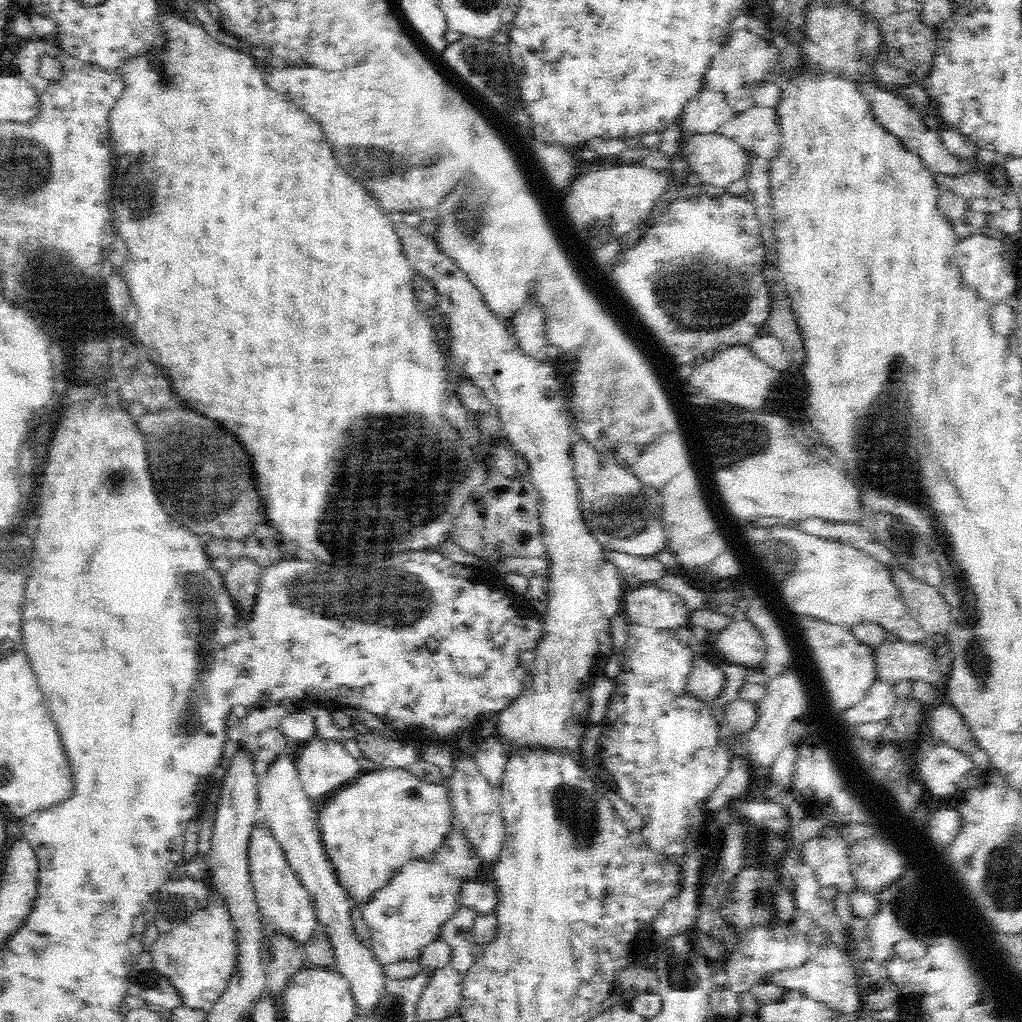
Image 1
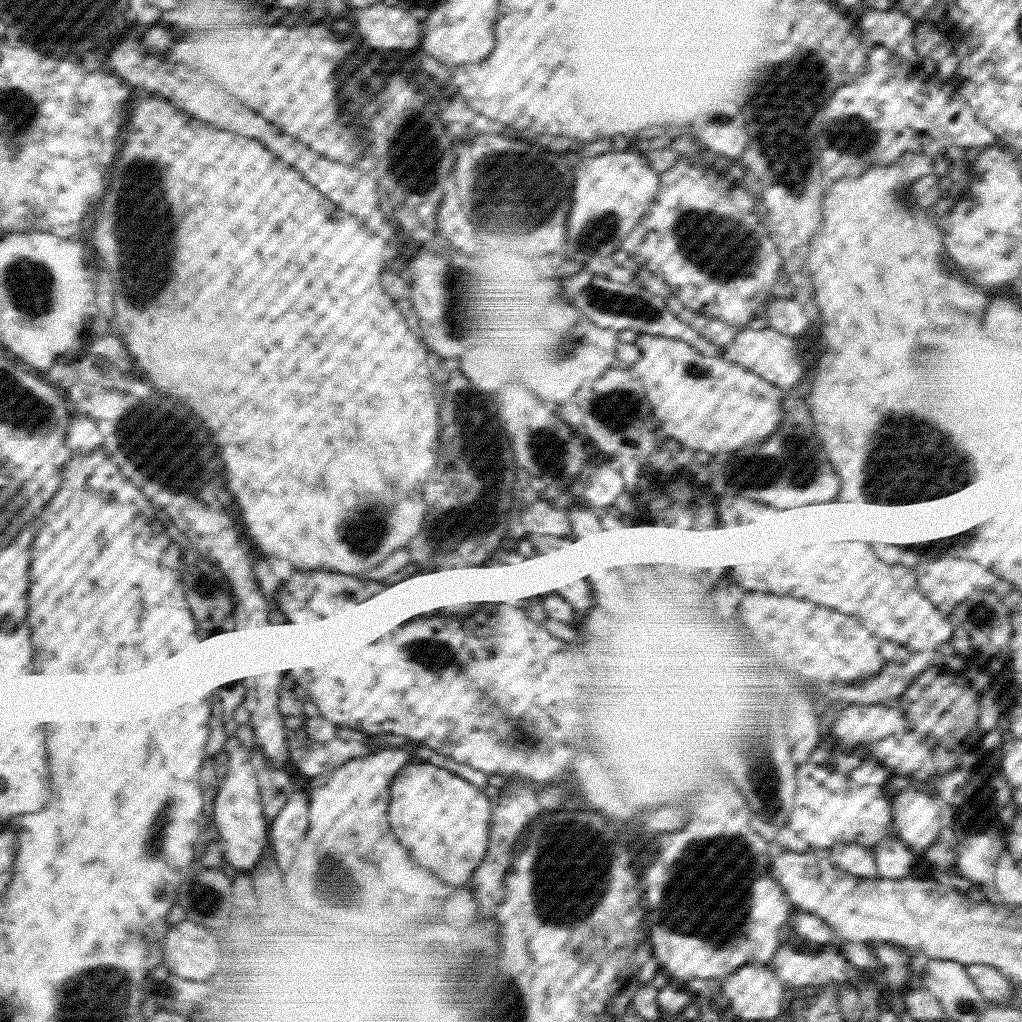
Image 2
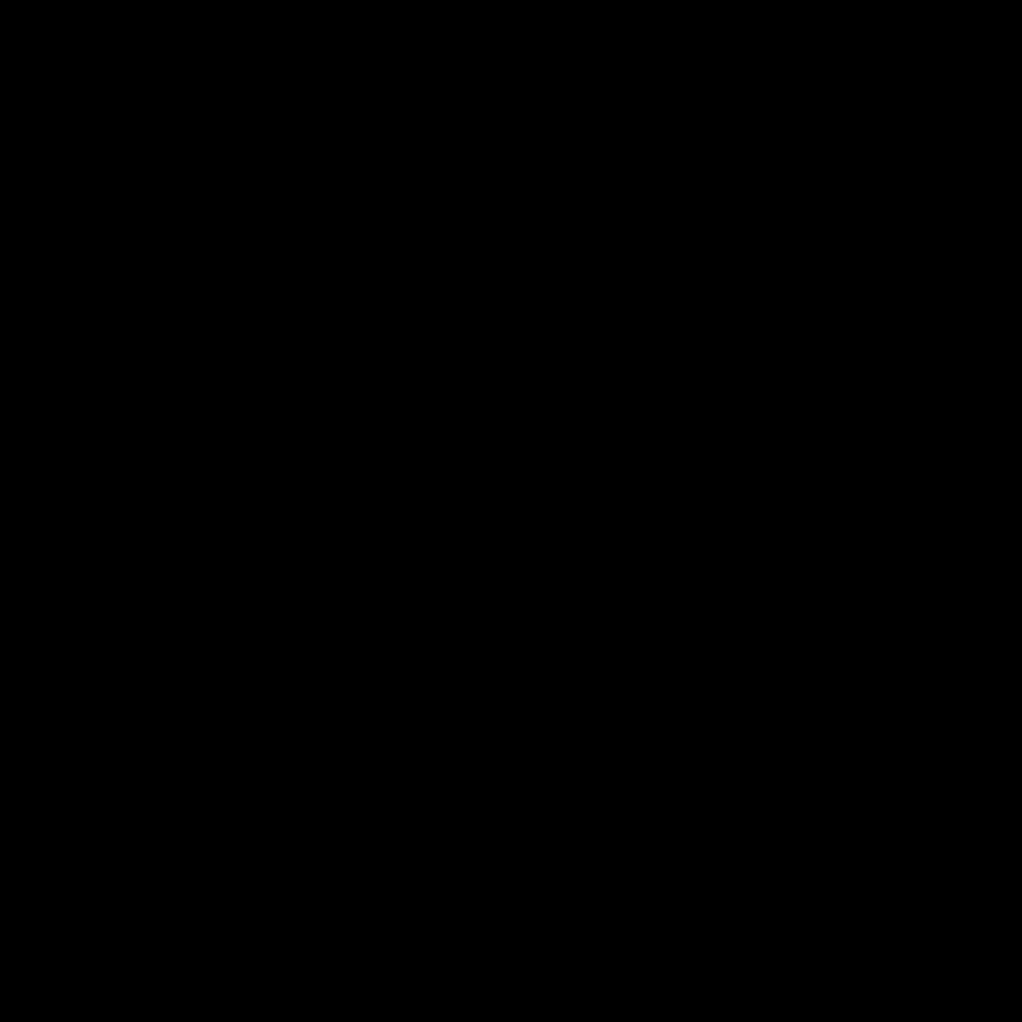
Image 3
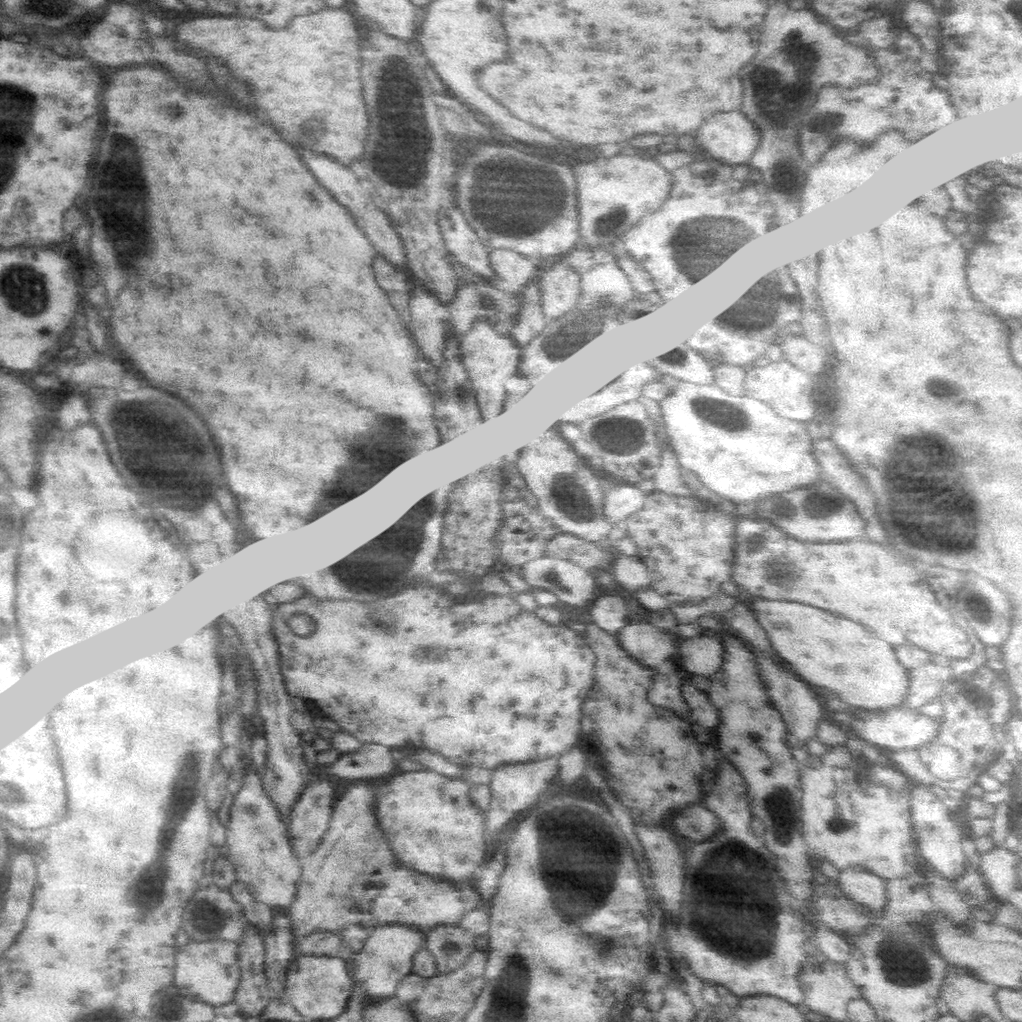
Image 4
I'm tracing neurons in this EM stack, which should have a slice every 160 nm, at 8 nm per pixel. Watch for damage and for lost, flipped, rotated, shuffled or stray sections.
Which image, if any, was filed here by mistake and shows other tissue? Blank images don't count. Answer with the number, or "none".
none

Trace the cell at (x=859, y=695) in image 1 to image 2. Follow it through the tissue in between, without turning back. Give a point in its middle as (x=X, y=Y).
(x=805, y=638)

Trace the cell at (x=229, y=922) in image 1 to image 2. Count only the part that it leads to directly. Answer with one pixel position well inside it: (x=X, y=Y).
(x=193, y=952)

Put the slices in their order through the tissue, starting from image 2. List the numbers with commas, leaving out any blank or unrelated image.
2, 4, 1

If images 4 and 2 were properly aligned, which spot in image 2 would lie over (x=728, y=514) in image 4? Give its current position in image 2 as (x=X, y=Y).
(x=717, y=486)

